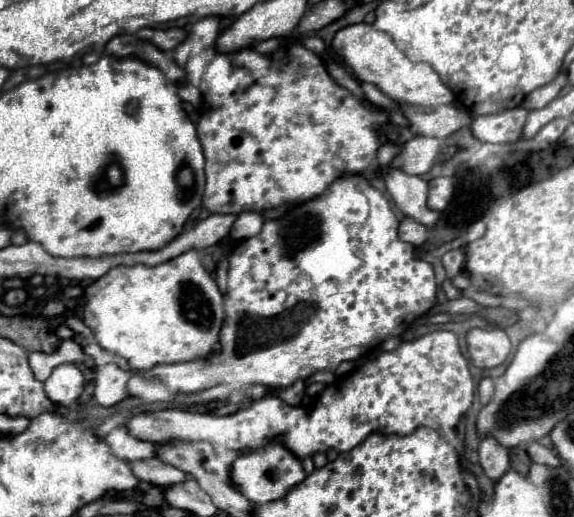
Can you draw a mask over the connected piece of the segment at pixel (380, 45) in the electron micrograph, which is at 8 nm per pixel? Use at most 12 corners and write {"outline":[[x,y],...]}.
{"outline":[[370,24],[336,32],[334,50],[362,82],[400,104],[452,104],[428,62]]}

